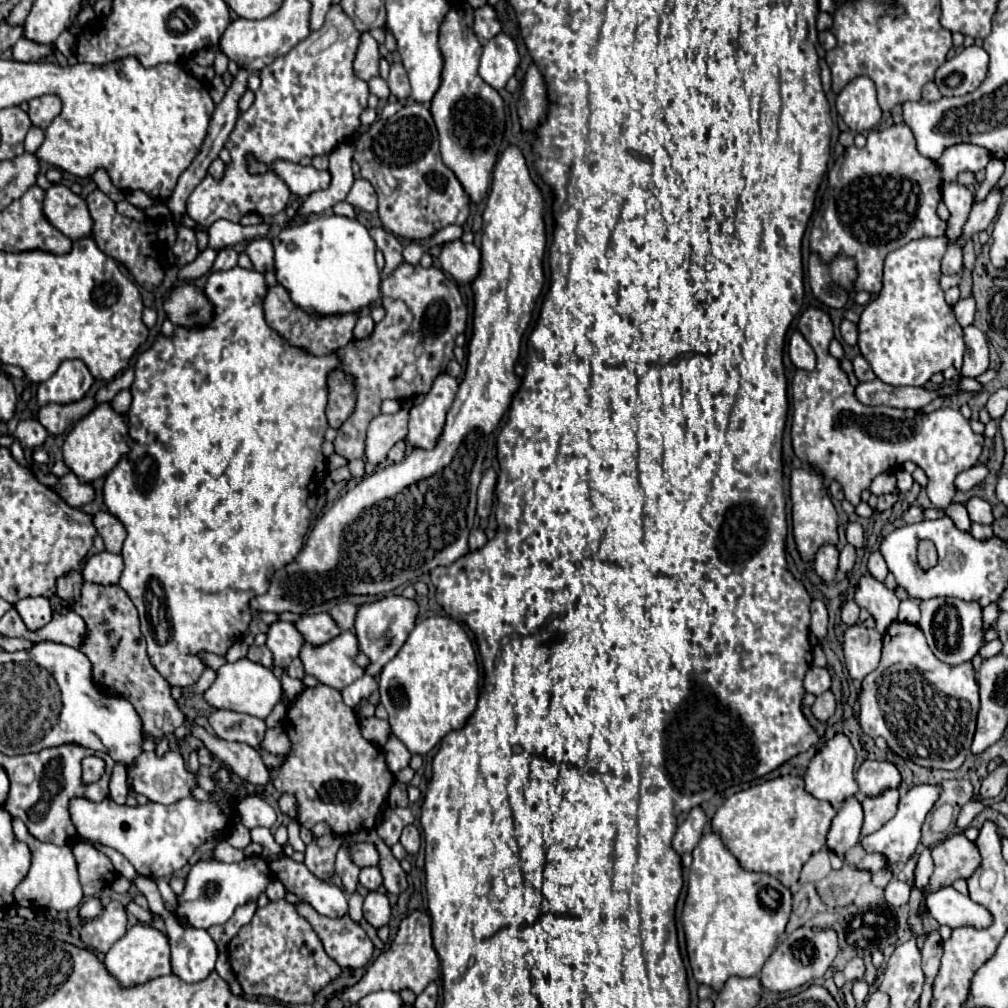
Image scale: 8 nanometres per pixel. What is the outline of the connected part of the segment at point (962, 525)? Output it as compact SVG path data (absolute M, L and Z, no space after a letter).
M950 503L950 505L944 509L944 513L954 521L954 525L956 525L958 529L970 531L970 517L968 517L968 511L966 511L964 505L960 505L960 503Z

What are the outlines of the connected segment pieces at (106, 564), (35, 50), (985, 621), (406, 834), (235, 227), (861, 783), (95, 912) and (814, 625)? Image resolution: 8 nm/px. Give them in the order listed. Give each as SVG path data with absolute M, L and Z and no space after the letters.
M102 551L102 553L92 555L86 561L86 565L82 569L82 575L84 575L86 581L96 583L96 585L116 585L122 569L124 569L124 565L122 565L120 555Z
M20 37L18 43L12 47L12 55L16 61L42 61L46 55L54 53L54 45L40 45L26 37Z
M990 603L990 607L984 607L984 609L982 609L982 625L984 625L984 629L990 629L990 627L994 625L996 617L998 617L998 607L996 607L996 603Z
M406 825L404 831L402 831L402 837L400 837L400 843L404 845L404 849L408 853L418 853L420 849L420 833L414 825Z
M218 219L210 229L208 229L208 247L220 251L224 247L232 247L236 243L246 243L256 237L266 237L268 225L254 225L254 227L244 227L240 223L232 223L226 219Z
M864 761L856 771L856 783L866 797L878 797L882 791L900 785L900 773L888 761Z
M88 897L88 899L80 905L78 915L80 915L82 921L88 921L88 919L98 917L100 911L102 911L102 903L100 903L100 899L98 899L98 897Z
M812 601L812 623L810 623L810 631L818 639L824 639L826 637L826 627L828 627L828 611L826 611L824 603L822 601Z

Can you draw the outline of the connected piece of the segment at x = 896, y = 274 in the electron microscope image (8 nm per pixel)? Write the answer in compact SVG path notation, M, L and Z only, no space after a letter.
M946 237L938 239L918 239L890 251L884 259L882 289L876 299L870 299L858 321L858 347L862 357L870 363L874 375L894 387L912 385L924 387L934 373L942 373L948 367L962 367L962 357L966 351L962 339L962 327L958 325L952 307L944 301L944 291L940 287L940 261L946 253Z

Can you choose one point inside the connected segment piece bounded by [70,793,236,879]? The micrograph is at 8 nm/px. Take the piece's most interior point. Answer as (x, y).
(157, 839)

